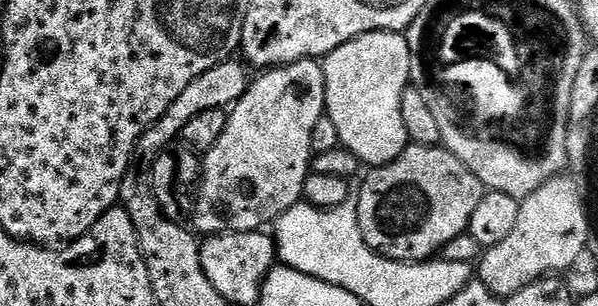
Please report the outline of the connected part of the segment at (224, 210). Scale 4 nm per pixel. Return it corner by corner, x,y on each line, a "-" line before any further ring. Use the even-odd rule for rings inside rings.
300,59
294,63
287,63
284,67
274,67
250,82
248,89
243,93
243,97
233,104
228,112
229,120
227,129
223,129
223,137
211,145
211,149
204,152
201,161
201,177
197,181
195,188
195,198
193,200
193,210
191,212
191,227
198,236
208,237
210,235
221,235
224,231
260,231
276,224
283,212
291,209
296,203
302,202
305,193
305,178
311,173
311,160
314,156
311,149
311,129
315,129
315,121
319,121
321,115
326,114
325,109
325,69
318,60

